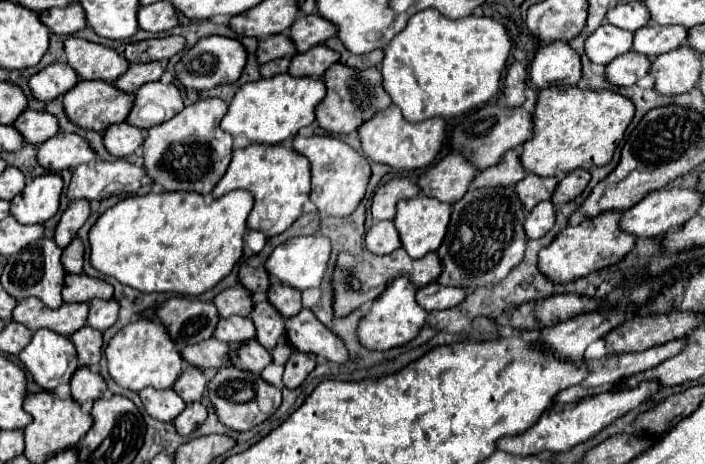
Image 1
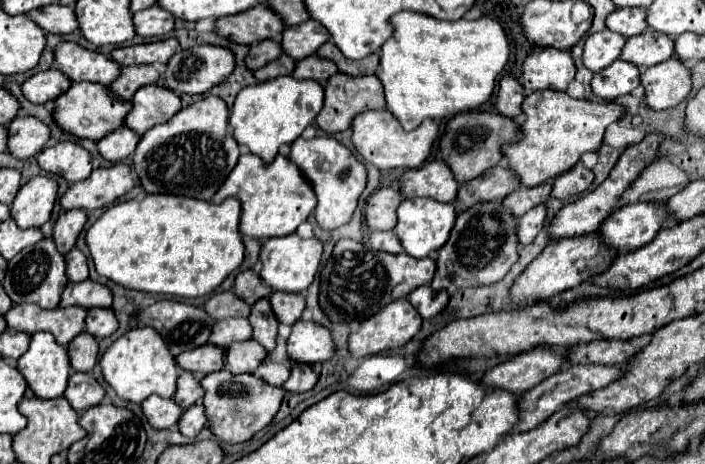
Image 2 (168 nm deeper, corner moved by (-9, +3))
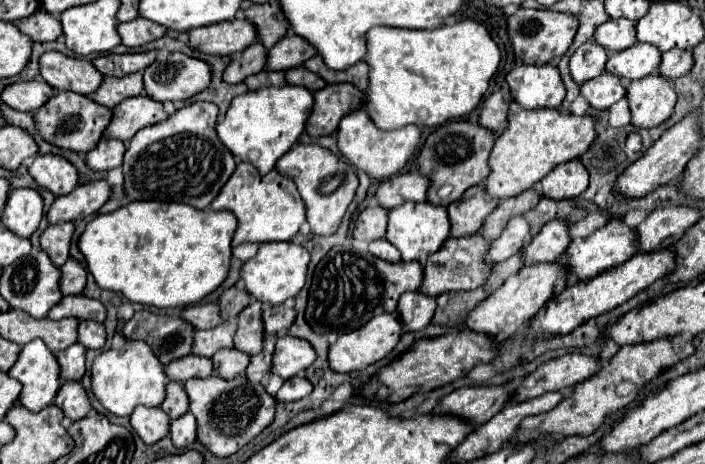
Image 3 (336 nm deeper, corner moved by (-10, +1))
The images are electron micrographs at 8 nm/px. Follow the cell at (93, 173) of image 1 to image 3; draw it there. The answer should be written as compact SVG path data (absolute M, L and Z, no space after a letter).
M94 180L88 184L76 186L70 194L58 196L48 210L48 222L68 222L80 220L90 214L96 214L112 196L112 188L106 180Z

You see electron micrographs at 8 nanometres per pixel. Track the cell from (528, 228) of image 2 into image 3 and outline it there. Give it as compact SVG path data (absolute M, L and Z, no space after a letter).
M516 216L514 220L510 220L506 230L500 234L500 238L496 238L492 242L492 248L488 252L488 260L502 262L502 260L514 256L516 252L522 250L528 236L530 236L530 222L522 216Z

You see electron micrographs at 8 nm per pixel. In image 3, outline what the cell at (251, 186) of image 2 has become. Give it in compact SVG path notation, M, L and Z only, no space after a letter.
M240 162L230 176L228 184L222 188L222 192L214 198L214 204L210 204L212 210L230 210L238 218L238 230L234 234L232 244L238 246L242 242L278 242L278 240L290 240L306 222L306 204L296 188L296 184L282 176L278 170L272 170L264 176L258 174L258 170L248 164Z

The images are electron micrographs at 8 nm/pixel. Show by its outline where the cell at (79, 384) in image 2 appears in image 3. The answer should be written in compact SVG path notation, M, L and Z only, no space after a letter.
M64 382L58 396L54 398L54 404L62 406L66 418L70 420L80 420L92 410L88 392L82 382Z

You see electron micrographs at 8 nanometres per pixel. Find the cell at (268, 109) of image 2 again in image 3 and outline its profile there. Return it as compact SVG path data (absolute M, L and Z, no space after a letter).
M268 86L254 92L236 96L226 112L226 120L216 126L220 140L230 152L244 162L250 162L258 172L266 174L274 168L276 160L286 154L306 128L306 120L314 108L314 94L300 86Z

